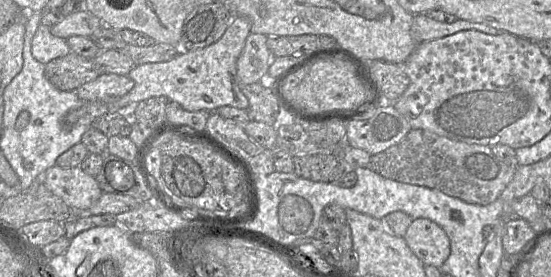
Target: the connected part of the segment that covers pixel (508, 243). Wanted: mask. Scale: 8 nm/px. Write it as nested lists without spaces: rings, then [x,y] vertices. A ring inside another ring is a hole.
[[[519,217],[510,219],[503,228],[502,247],[505,254],[518,254],[516,260],[523,260],[535,242],[534,232],[526,220]]]

